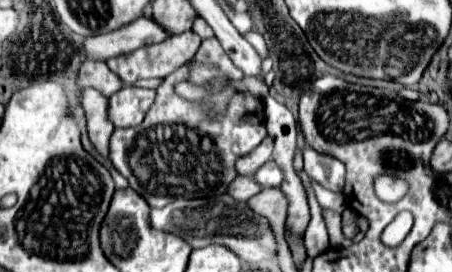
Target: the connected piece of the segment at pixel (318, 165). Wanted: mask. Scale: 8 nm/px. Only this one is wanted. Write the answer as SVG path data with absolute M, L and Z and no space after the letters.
M305 148L303 160L305 160L305 172L309 174L311 180L325 186L327 190L343 192L345 166L337 158L331 158L327 154L319 154L313 148Z

